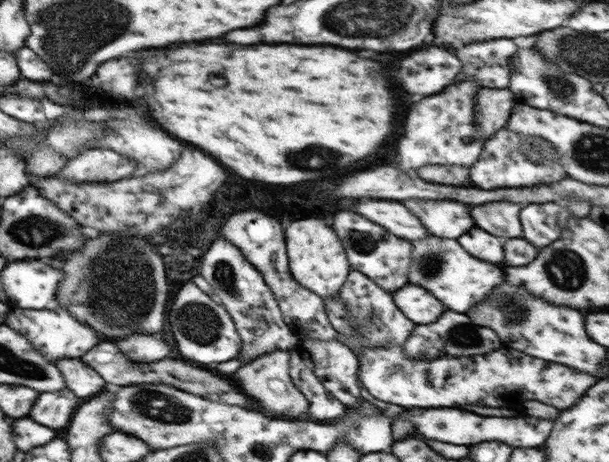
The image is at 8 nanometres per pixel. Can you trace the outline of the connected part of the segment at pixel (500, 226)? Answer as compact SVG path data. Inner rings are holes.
M490 202L472 208L472 216L480 228L502 238L522 238L522 226L518 220L520 204Z

